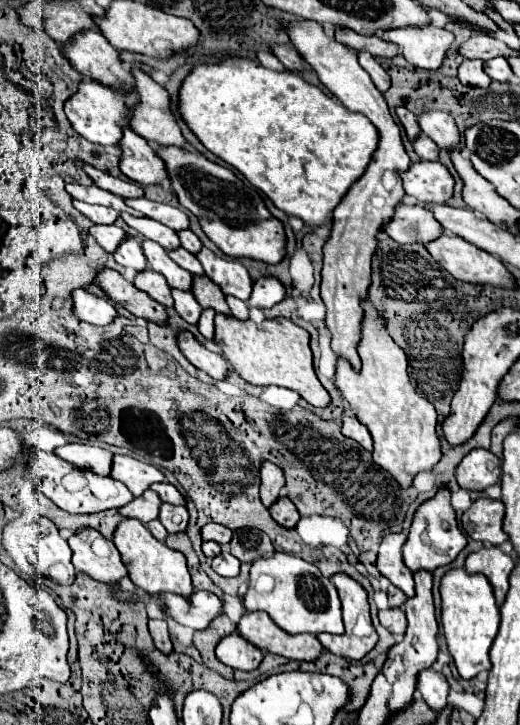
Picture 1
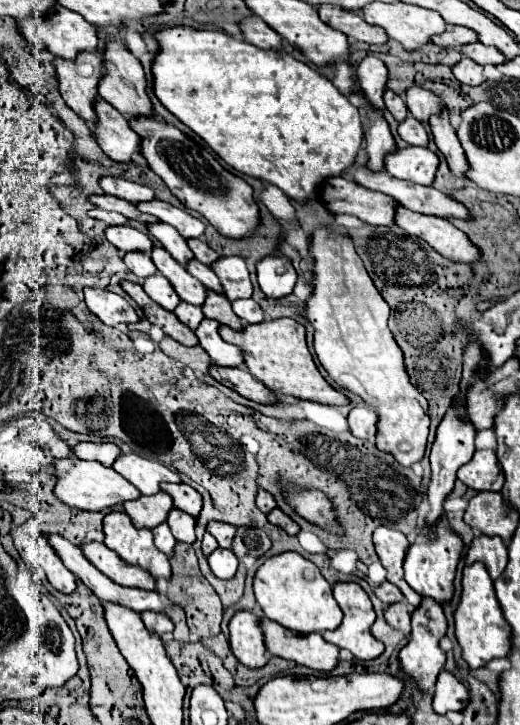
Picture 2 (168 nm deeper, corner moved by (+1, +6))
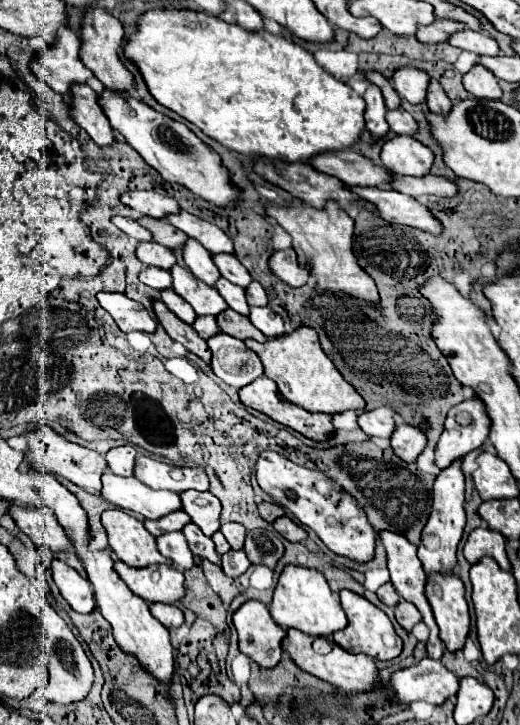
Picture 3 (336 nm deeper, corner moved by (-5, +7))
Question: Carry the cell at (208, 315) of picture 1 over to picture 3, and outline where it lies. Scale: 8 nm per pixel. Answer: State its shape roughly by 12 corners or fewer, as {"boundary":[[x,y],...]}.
{"boundary":[[224,332],[208,340],[212,370],[242,388],[264,374],[256,352]]}

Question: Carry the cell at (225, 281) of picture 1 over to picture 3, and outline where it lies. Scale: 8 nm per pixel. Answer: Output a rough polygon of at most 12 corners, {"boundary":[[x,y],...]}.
{"boundary":[[258,282],[246,288],[250,306],[268,306],[268,294]]}

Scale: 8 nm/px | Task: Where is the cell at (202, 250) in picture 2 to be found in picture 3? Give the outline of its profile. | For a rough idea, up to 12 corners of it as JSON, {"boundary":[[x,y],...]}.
{"boundary":[[232,254],[214,256],[220,274],[248,288],[250,272]]}

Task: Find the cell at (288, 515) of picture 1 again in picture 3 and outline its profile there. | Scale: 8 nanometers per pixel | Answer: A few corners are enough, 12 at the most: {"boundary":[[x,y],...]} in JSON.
{"boundary":[[288,516],[274,522],[290,542],[302,542],[308,538],[306,530]]}

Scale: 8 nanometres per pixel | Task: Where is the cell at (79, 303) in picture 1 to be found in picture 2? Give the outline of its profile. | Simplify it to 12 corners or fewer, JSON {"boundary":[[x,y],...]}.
{"boundary":[[84,289],[88,309],[110,327],[138,321],[130,303],[108,289]]}

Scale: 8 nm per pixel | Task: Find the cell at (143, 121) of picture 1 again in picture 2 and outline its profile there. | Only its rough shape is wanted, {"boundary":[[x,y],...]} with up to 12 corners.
{"boundary":[[116,41],[98,95],[126,119],[154,117],[142,63]]}

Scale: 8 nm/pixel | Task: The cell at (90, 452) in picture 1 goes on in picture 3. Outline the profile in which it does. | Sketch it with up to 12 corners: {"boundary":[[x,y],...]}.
{"boundary":[[134,446],[112,448],[104,458],[110,472],[134,476]]}

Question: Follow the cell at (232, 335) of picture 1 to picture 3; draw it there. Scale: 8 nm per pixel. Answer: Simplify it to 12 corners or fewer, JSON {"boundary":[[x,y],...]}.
{"boundary":[[312,328],[248,340],[282,396],[312,412],[362,410],[364,398]]}

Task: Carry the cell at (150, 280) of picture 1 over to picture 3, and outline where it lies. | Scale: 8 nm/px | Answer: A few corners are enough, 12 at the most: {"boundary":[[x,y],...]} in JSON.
{"boundary":[[172,290],[162,292],[162,302],[186,324],[196,312]]}

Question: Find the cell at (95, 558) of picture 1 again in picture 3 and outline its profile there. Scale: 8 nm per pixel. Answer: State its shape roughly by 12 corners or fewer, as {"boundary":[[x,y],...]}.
{"boundary":[[114,564],[146,602],[184,598],[184,574],[174,566]]}

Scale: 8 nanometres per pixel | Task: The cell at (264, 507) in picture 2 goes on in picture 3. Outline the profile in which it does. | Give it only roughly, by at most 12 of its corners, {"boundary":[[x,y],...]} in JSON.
{"boundary":[[260,502],[258,512],[266,522],[284,516],[284,508]]}

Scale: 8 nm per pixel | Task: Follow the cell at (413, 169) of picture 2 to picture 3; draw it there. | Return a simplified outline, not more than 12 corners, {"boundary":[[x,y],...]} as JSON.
{"boundary":[[412,136],[384,142],[380,158],[396,174],[424,176],[434,154]]}

